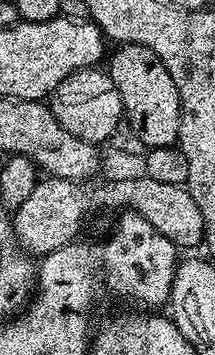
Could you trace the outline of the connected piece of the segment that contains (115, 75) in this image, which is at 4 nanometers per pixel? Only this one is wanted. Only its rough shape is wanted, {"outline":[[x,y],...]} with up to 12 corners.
{"outline":[[121,45],[107,72],[146,150],[178,144],[179,87],[163,59]]}

